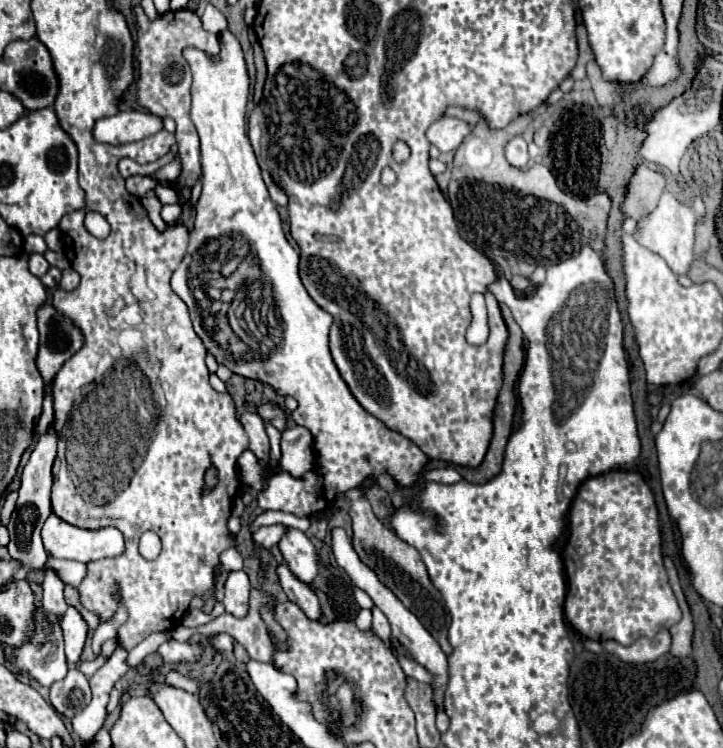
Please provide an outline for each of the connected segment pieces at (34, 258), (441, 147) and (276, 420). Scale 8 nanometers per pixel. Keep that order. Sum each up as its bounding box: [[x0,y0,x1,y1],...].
[[28,253,50,277],[426,117,470,153],[256,403,286,431]]

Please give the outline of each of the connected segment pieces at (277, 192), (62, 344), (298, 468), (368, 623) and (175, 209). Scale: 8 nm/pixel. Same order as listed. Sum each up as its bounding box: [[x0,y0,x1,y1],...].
[[266,181,288,207],[36,305,82,383],[280,427,314,479],[356,609,372,631],[162,205,182,225]]

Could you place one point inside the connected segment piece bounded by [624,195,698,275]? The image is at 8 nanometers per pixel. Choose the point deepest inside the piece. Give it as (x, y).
(669, 230)

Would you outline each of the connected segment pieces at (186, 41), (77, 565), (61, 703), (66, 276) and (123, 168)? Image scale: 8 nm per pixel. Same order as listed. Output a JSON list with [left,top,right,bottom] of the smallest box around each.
[[136,5,218,187],[40,557,86,587],[50,667,88,717],[60,267,80,291],[118,159,145,177]]

